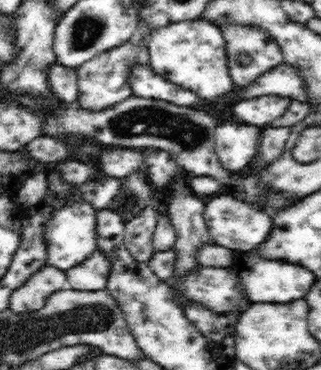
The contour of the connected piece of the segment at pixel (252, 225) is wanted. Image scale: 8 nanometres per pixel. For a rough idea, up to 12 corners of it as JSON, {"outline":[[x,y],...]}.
{"outline":[[242,196],[211,198],[203,216],[209,244],[257,249],[272,213]]}

